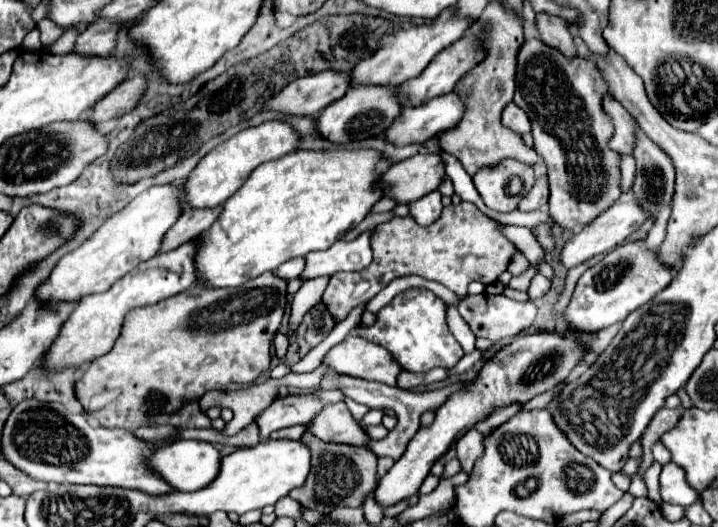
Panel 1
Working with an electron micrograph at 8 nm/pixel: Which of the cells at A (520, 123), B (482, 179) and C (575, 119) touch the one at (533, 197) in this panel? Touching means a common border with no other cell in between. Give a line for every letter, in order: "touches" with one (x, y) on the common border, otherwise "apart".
A: apart
B: touches (528, 191)
C: touches (548, 188)

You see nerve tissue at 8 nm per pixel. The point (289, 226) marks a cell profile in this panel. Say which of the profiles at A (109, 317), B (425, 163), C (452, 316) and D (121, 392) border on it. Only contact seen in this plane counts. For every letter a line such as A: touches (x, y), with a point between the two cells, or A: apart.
A: touches (194, 259)
B: touches (381, 182)
C: apart
D: touches (234, 286)

